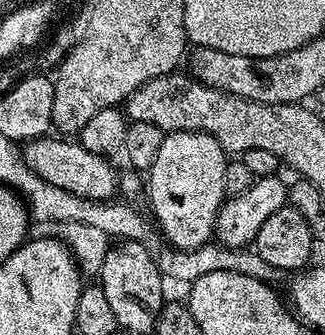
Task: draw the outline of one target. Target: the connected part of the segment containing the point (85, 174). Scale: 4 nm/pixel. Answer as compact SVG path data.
M47 136L45 138L36 138L33 142L27 142L24 146L24 157L28 168L40 176L40 180L48 180L48 184L56 184L56 188L64 188L64 192L72 192L81 198L87 198L93 202L105 202L113 199L120 190L120 174L114 171L111 159L96 156L96 152L88 152L82 143L77 140L71 140L66 136Z

